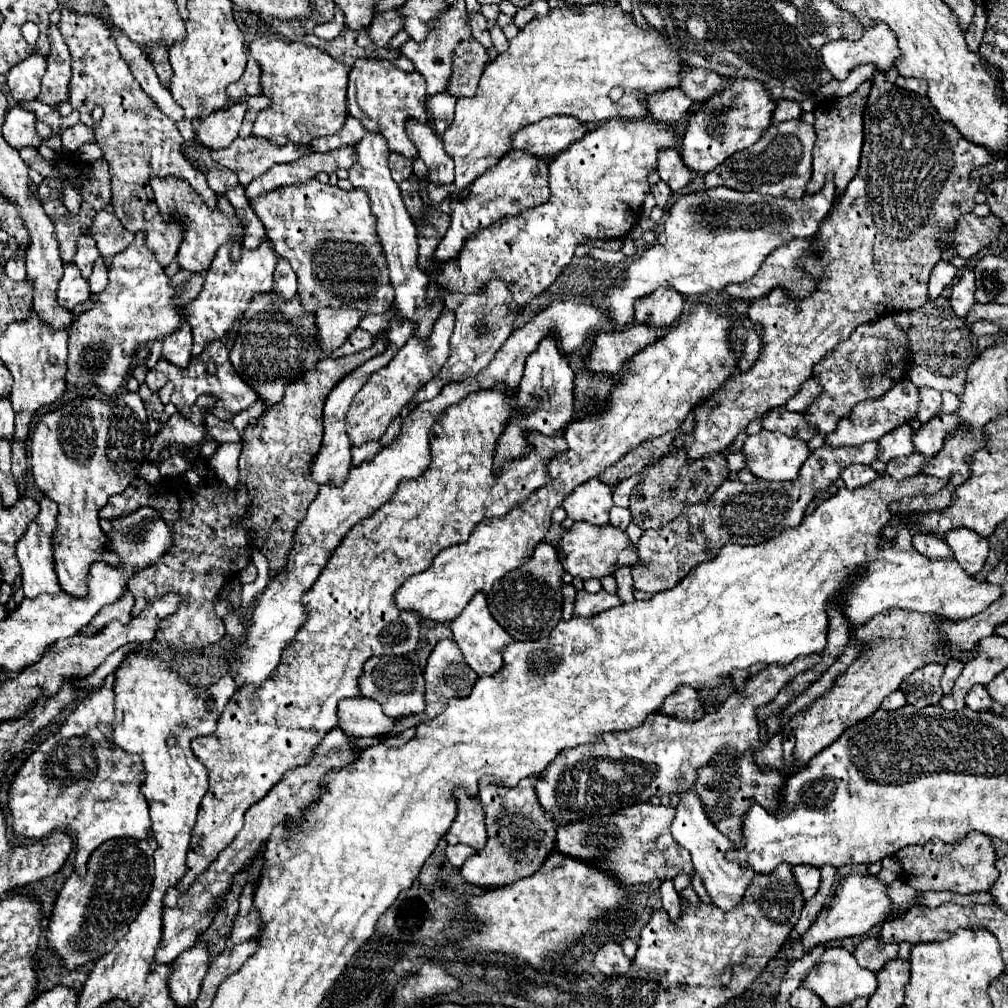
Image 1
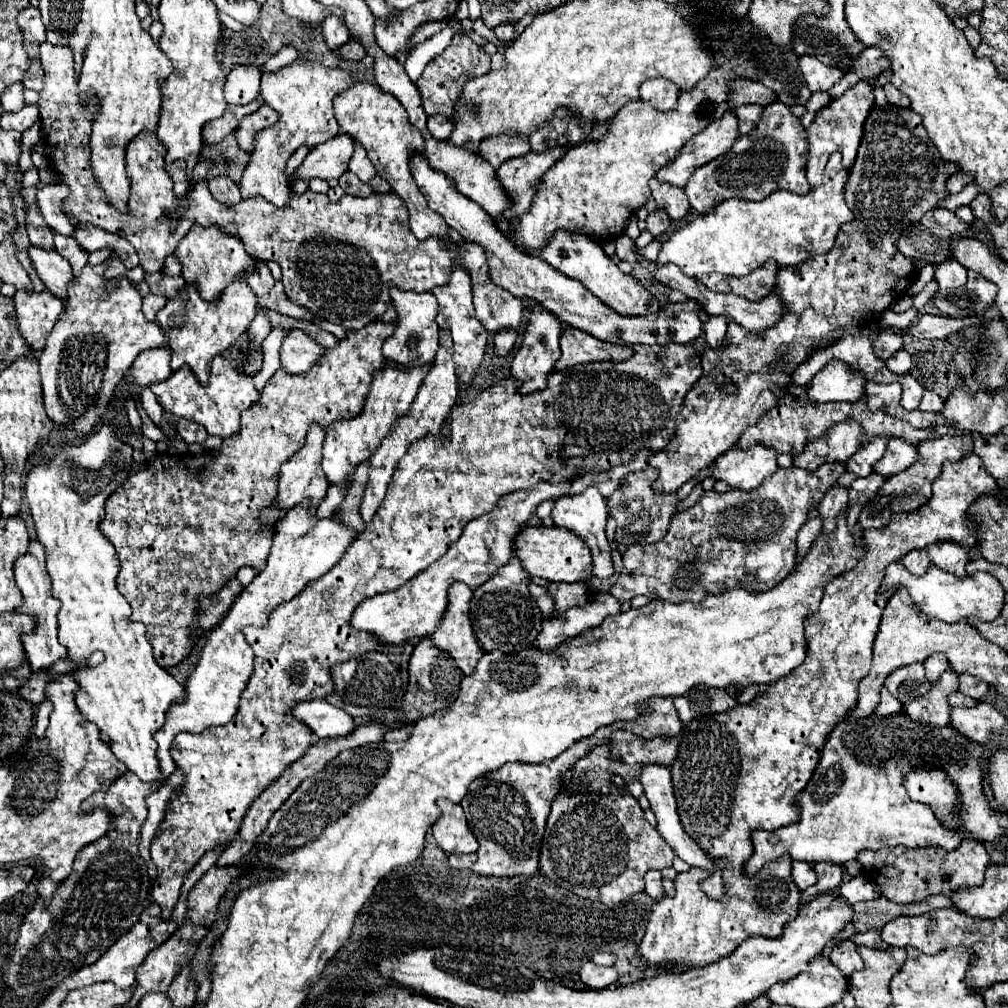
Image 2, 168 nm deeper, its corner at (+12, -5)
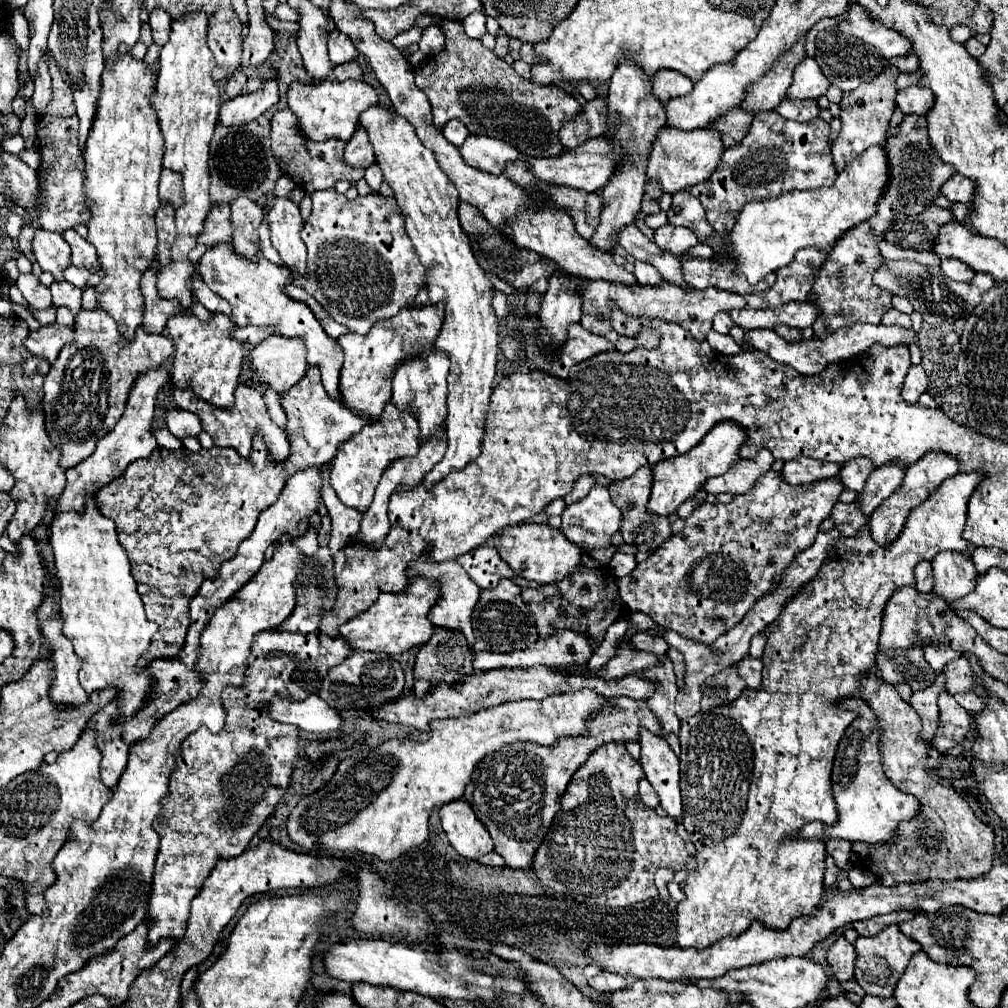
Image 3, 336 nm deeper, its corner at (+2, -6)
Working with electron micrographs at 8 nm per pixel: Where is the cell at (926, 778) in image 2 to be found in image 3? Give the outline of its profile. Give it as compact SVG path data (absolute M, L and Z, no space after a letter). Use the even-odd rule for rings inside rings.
M875 674L861 680L861 698L881 718L883 740L881 758L889 780L903 792L913 794L921 802L921 814L899 826L899 840L889 844L853 844L861 864L875 874L883 886L915 884L929 880L973 880L985 876L995 862L995 832L989 824L981 822L969 808L965 796L933 776L927 766L931 744L921 738L923 724L917 712L901 700L895 686L877 680Z

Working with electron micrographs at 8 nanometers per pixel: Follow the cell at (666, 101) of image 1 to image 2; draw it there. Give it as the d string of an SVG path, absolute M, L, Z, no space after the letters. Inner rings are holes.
M649 79L641 85L641 101L657 105L661 111L669 111L677 105L679 87L667 79Z

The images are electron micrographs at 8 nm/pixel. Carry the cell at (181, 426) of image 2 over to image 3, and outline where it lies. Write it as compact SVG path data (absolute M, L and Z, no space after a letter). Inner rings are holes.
M179 408L167 412L167 428L179 440L183 440L187 436L199 436L203 432L199 416L185 412L185 410L179 410Z

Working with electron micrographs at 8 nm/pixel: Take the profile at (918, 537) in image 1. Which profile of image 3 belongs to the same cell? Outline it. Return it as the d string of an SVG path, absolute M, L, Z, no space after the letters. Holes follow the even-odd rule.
M923 560L915 566L915 588L919 592L931 592L933 590L933 572L931 562Z

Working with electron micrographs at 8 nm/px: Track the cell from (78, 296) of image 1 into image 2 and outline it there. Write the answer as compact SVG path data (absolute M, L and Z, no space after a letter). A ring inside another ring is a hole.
M29 245L29 259L31 259L31 265L35 267L39 279L47 285L47 289L55 297L65 299L65 289L67 289L69 281L73 279L69 261L65 261L65 257L61 257L55 249L47 251L47 249L39 249L35 245Z

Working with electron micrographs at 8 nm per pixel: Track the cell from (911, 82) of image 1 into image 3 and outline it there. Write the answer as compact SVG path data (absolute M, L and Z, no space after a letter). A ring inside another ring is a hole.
M909 86L905 90L899 90L897 94L897 106L903 114L927 114L931 104L933 104L933 94L927 88Z

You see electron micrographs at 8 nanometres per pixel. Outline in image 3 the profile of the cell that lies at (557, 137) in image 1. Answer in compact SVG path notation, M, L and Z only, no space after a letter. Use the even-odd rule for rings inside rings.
M471 134L467 142L463 142L461 154L469 166L489 174L503 174L507 162L515 162L521 158L521 152L515 150L511 144L497 138L475 134Z

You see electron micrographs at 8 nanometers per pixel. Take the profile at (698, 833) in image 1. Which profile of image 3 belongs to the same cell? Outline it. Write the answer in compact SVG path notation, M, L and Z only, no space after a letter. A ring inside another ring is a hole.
M647 730L639 734L641 744L641 768L657 792L663 810L677 822L683 820L683 804L679 794L679 758L663 736L655 736Z

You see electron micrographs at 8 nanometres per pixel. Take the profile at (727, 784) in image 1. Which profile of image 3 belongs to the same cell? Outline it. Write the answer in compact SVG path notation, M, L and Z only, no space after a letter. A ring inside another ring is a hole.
M961 472L955 474L947 480L943 480L943 484L929 496L929 500L925 500L923 504L919 504L907 518L907 524L903 528L903 532L899 534L899 538L893 544L887 544L885 548L879 546L867 526L863 530L859 530L859 534L855 538L841 538L835 544L835 550L831 552L831 556L827 558L827 562L823 564L823 568L819 570L819 576L811 582L807 582L807 586L803 586L797 596L781 610L779 618L767 626L767 646L763 652L763 682L759 690L743 690L743 694L739 696L739 700L727 704L727 706L719 706L715 710L709 712L699 712L693 718L685 718L681 722L681 732L679 732L679 740L681 740L681 766L683 766L683 778L681 778L681 796L683 796L683 826L685 830L691 834L691 842L697 848L697 870L689 872L687 880L681 884L681 890L685 892L685 900L677 904L677 934L675 934L675 946L679 948L707 948L715 942L719 942L725 936L739 936L745 930L749 930L749 926L753 924L753 920L761 922L767 928L777 928L777 930L785 930L793 918L803 916L813 912L821 898L823 898L823 872L825 872L825 842L815 838L815 840L785 840L787 834L797 832L803 824L819 820L825 824L833 824L837 820L837 812L835 812L835 802L831 796L831 768L833 768L833 758L837 752L837 744L845 732L845 728L857 718L857 712L851 710L843 710L839 706L841 700L849 698L849 696L857 696L861 690L861 678L871 674L873 666L875 666L875 654L877 654L877 646L879 646L879 634L881 634L881 622L883 622L883 610L891 598L891 594L897 588L909 586L913 584L913 568L917 562L921 560L933 560L933 556L941 550L951 550L951 552L965 552L967 550L967 540L961 536L963 528L965 528L965 518L967 518L967 502L971 498L971 494L977 490L979 482L983 482L985 474L983 472Z

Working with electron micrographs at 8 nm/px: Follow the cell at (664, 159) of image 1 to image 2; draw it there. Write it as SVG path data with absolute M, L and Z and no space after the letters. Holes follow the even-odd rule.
M651 179L651 191L657 207L665 211L673 221L681 221L691 215L691 205L685 197L685 191L681 187L673 187L669 183L663 183L659 179Z

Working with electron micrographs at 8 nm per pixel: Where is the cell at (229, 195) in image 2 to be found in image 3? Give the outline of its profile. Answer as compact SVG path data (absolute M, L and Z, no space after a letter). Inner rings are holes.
M235 198L231 202L231 220L233 220L233 248L237 254L257 260L259 236L257 228L263 220L263 210L249 198Z

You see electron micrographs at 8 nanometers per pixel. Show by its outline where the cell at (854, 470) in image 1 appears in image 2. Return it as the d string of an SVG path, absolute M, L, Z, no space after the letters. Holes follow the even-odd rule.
M833 485L823 501L819 503L819 513L821 513L821 519L823 519L823 527L825 533L833 533L835 527L837 527L837 517L841 515L843 507L847 507L849 503L849 497L847 497L847 487L839 487L839 485Z

